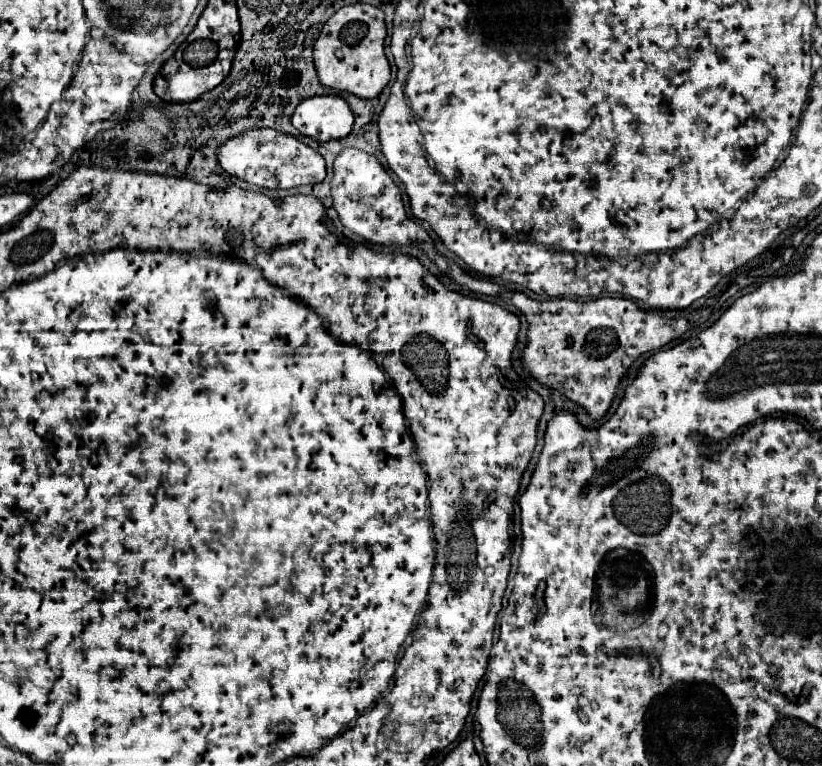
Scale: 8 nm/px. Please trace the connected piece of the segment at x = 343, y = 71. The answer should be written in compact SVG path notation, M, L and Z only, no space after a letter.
M355 3L341 7L321 29L313 47L317 75L325 87L343 89L363 99L377 97L391 79L391 67L385 57L385 15L379 7Z

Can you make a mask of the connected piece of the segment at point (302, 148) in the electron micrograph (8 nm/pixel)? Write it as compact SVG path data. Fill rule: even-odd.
M249 129L229 137L217 149L217 159L229 175L265 189L291 189L307 183L315 185L325 179L325 159L291 133L277 129Z

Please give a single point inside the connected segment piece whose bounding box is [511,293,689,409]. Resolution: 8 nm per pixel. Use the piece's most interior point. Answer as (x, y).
(582, 348)

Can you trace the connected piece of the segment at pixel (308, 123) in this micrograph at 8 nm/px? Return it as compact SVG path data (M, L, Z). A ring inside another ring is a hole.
M315 95L299 103L291 123L303 135L325 143L349 135L353 127L353 111L339 95Z

